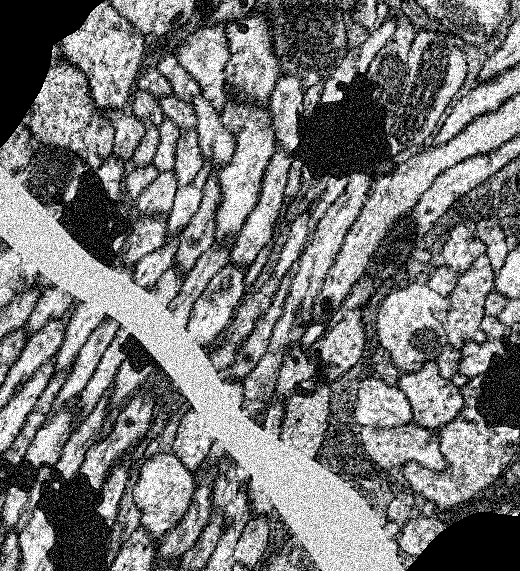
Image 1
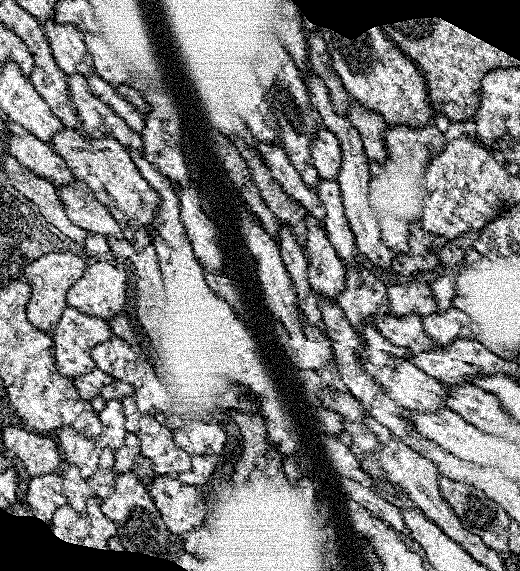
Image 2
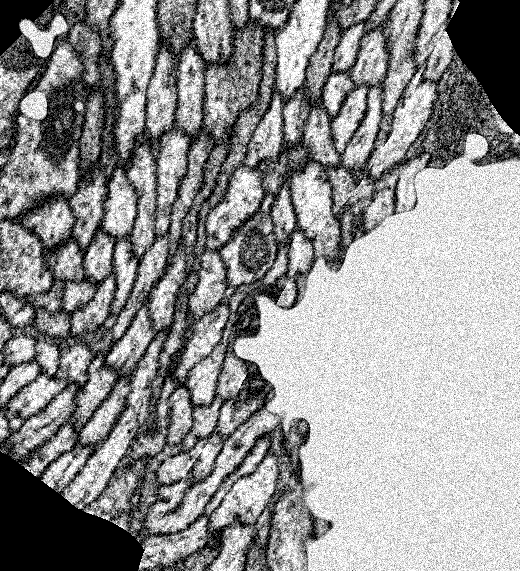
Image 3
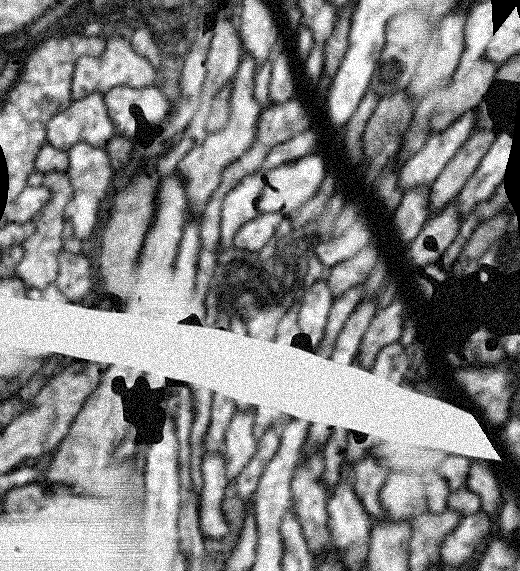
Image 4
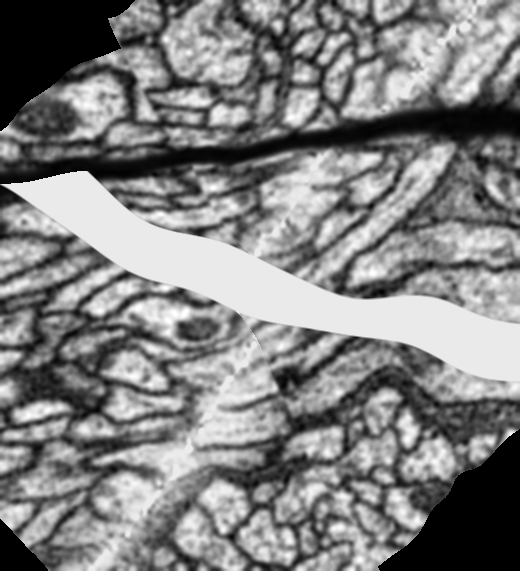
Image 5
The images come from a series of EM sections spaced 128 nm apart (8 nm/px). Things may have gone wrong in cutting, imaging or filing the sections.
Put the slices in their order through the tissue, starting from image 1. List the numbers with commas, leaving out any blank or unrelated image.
1, 5, 2, 4, 3

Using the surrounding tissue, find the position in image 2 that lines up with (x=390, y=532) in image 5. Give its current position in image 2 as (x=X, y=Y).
(x=98, y=485)

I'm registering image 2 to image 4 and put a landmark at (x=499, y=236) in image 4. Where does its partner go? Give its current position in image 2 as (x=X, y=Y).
(x=340, y=71)

